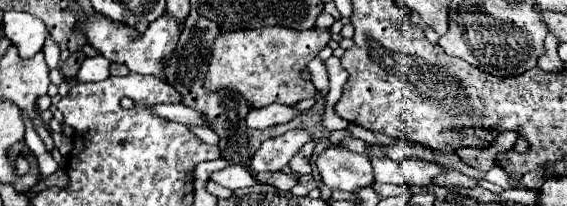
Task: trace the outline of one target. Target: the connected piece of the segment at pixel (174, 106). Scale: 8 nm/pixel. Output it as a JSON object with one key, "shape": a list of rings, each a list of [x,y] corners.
{"shape":[[[158,103],[158,105],[152,105],[148,107],[154,115],[158,117],[164,117],[164,119],[170,119],[170,121],[178,121],[178,123],[184,123],[184,125],[202,125],[206,127],[206,123],[202,121],[204,115],[198,115],[194,113],[192,109],[188,109],[186,105],[182,103]]]}

